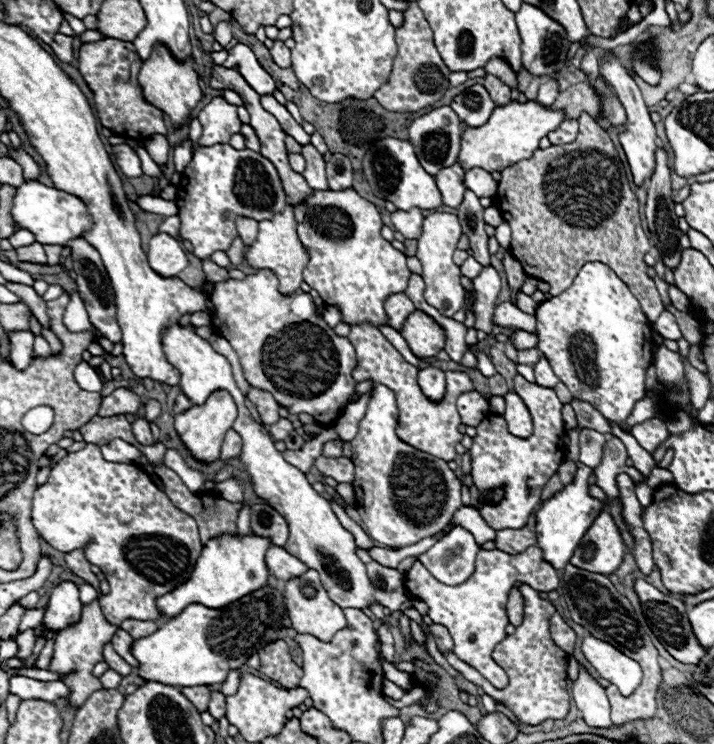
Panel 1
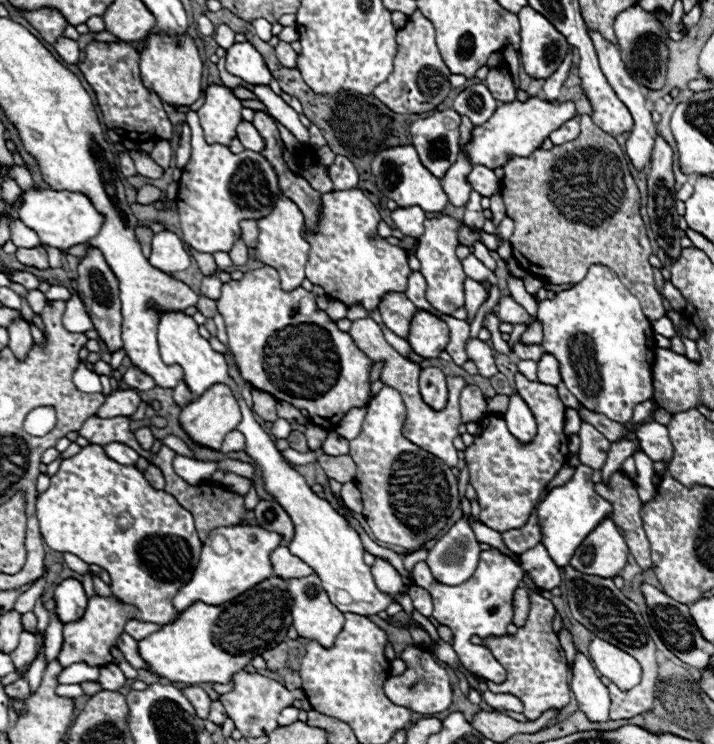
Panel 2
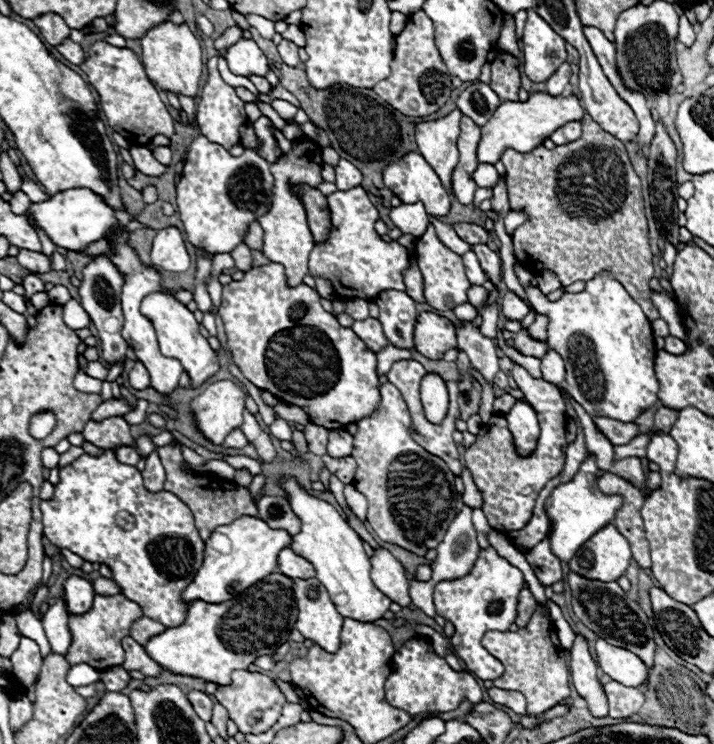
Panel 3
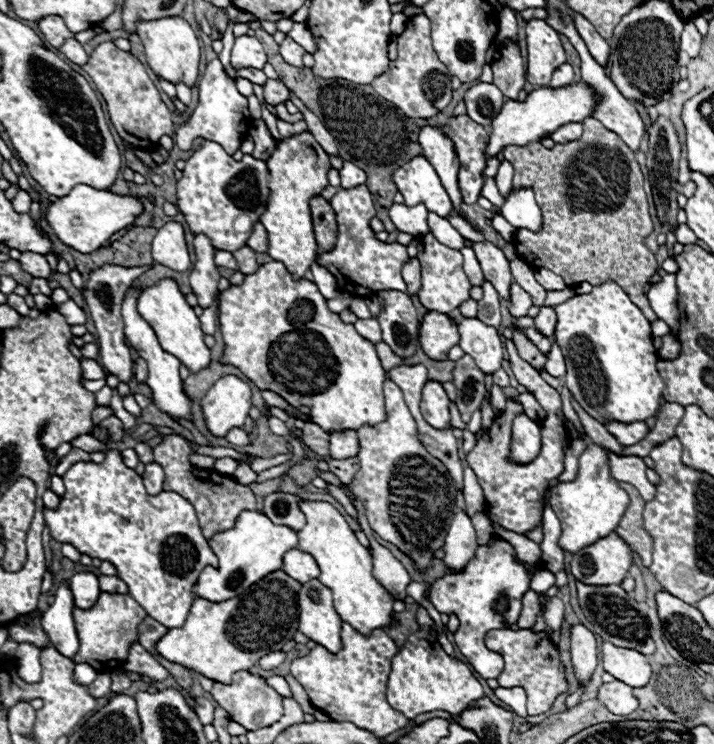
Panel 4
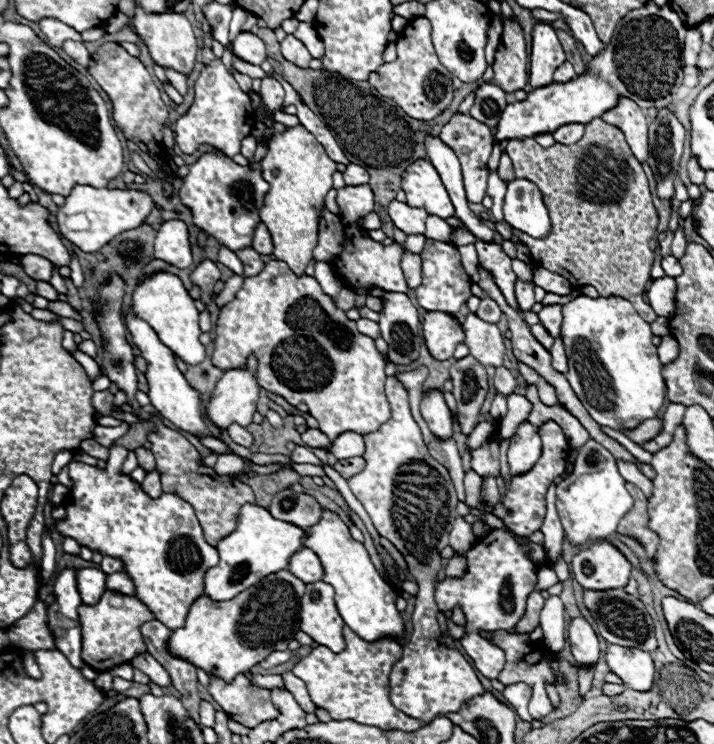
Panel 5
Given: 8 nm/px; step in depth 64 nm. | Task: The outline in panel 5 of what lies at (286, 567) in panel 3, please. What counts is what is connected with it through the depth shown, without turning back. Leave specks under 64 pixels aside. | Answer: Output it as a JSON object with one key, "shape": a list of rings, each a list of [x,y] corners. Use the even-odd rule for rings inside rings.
{"shape":[[[304,548],[304,550],[300,550],[300,554],[292,556],[292,562],[290,562],[288,570],[292,574],[296,574],[298,578],[302,578],[306,584],[320,582],[322,576],[324,576],[324,568],[322,568],[320,558],[308,548]]]}

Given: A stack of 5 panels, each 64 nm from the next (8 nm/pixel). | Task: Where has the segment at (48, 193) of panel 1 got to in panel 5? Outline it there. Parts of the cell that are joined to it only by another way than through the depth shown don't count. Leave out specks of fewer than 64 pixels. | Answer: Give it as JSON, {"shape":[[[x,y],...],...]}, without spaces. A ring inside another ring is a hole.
{"shape":[[[74,186],[70,196],[66,196],[66,204],[58,210],[56,222],[58,232],[76,244],[84,252],[96,252],[106,246],[114,236],[134,230],[142,226],[148,214],[154,208],[154,200],[150,194],[140,190],[110,190],[110,188],[92,188],[92,186]]]}

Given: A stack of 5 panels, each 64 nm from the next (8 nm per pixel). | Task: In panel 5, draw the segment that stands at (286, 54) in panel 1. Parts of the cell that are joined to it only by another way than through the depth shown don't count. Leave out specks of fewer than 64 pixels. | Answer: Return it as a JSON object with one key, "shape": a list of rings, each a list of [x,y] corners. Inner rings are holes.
{"shape":[[[288,34],[286,40],[280,42],[280,50],[282,50],[284,58],[288,58],[292,64],[296,64],[296,66],[300,66],[300,68],[308,66],[310,60],[312,60],[308,48],[306,48],[296,36],[292,36],[292,34]]]}

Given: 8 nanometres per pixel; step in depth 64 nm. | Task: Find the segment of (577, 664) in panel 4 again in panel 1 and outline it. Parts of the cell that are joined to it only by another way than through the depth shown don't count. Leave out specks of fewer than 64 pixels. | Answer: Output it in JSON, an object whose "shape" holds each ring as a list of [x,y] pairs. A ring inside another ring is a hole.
{"shape":[[[580,664],[578,678],[572,684],[572,700],[580,710],[580,716],[588,722],[588,726],[608,728],[610,720],[610,700],[606,696],[606,688],[596,682],[596,678]]]}

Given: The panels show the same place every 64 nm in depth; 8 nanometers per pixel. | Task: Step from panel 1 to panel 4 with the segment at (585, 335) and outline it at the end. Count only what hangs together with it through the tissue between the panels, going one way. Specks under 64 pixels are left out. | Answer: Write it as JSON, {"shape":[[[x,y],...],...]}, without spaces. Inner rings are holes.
{"shape":[[[520,258],[512,260],[510,262],[510,270],[512,270],[512,276],[514,280],[524,286],[524,290],[528,290],[532,294],[532,302],[536,306],[544,306],[544,298],[546,298],[546,290],[534,280],[534,270]],[[606,284],[602,288],[594,288],[590,294],[574,296],[564,304],[554,306],[554,310],[558,316],[554,340],[560,342],[564,358],[568,358],[568,370],[564,380],[566,388],[572,392],[576,402],[580,402],[580,406],[600,424],[608,422],[632,424],[656,416],[664,402],[662,400],[664,382],[656,368],[658,352],[652,344],[650,322],[636,308],[636,304],[632,304],[630,298],[616,284]]]}

